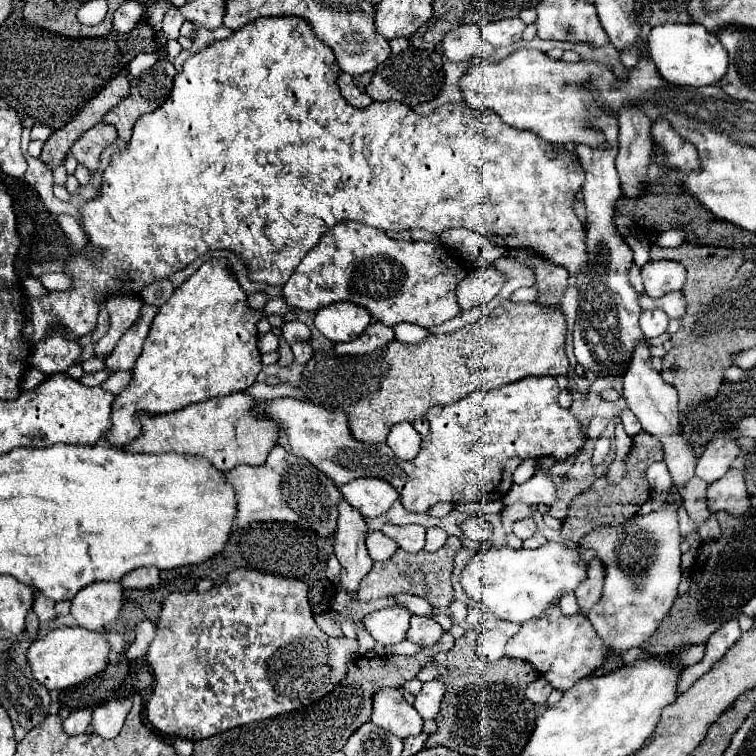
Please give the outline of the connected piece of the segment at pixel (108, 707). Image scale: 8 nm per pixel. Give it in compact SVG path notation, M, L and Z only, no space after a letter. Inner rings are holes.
M112 699L102 703L92 711L92 727L94 733L102 739L114 739L132 707L132 699Z

